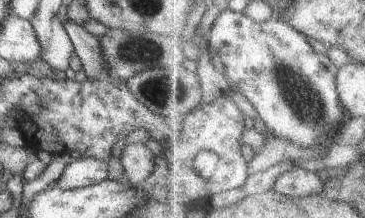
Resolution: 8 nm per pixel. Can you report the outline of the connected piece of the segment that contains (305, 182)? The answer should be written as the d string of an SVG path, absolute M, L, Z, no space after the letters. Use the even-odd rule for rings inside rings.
M295 167L283 175L279 175L274 189L289 197L307 197L322 195L330 184L320 180L320 174L308 172L304 168Z

